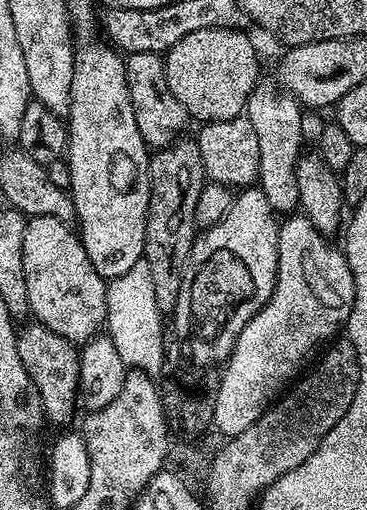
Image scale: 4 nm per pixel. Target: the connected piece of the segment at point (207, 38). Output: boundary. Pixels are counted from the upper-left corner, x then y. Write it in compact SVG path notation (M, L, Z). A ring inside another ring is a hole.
M209 28L196 30L196 34L188 34L176 42L170 51L165 53L166 81L168 90L176 94L176 102L184 106L187 117L198 119L198 122L212 120L231 120L243 115L246 111L246 100L252 90L260 83L258 76L258 52L254 44L238 28Z

